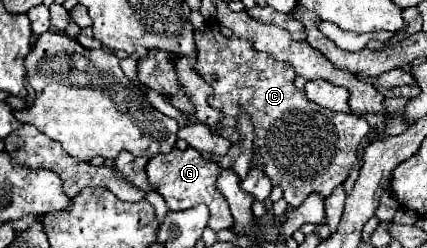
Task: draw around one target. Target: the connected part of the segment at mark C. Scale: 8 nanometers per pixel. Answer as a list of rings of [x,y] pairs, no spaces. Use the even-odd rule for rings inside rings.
[[[206,20],[204,30],[196,30],[196,50],[198,56],[194,70],[214,88],[214,94],[210,96],[210,106],[222,112],[222,128],[216,132],[232,142],[234,134],[238,134],[238,116],[246,112],[254,126],[252,166],[260,168],[274,186],[282,188],[284,198],[290,206],[300,206],[312,192],[318,192],[322,198],[328,198],[332,190],[348,178],[350,168],[356,160],[356,146],[370,132],[370,126],[364,116],[338,114],[318,106],[316,102],[310,102],[304,90],[294,86],[296,72],[288,62],[278,62],[270,54],[258,52],[250,40],[236,36],[226,38],[224,34],[220,34],[220,26],[216,24],[216,20]]]

